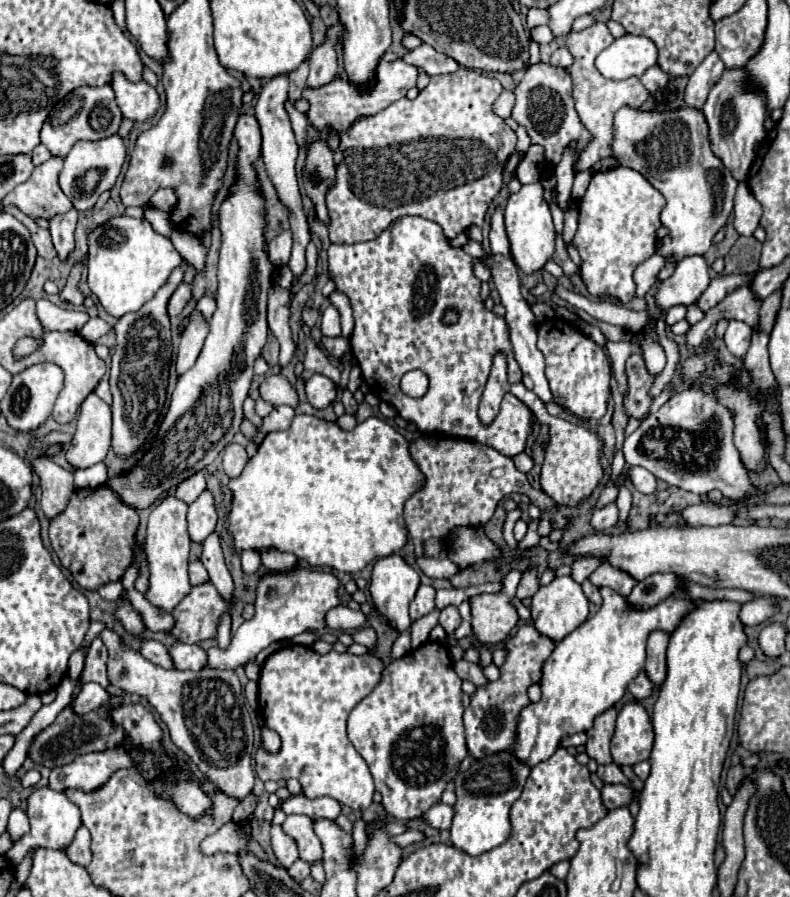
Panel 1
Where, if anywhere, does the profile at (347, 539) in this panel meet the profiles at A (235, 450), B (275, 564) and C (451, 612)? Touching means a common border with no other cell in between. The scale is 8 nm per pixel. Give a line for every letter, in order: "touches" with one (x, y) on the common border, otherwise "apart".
A: touches (241, 470)
B: touches (281, 550)
C: apart

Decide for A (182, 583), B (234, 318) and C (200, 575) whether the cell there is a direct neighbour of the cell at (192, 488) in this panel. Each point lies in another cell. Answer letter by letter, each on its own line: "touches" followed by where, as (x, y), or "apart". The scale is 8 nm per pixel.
A: touches (181, 499)
B: touches (186, 479)
C: apart

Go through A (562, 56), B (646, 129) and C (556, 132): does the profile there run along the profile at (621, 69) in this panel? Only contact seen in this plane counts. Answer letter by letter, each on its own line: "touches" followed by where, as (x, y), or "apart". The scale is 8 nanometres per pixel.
A: apart
B: apart
C: apart

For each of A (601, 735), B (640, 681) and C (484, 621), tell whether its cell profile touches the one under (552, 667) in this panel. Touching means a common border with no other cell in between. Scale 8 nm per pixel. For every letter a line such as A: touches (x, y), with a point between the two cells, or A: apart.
A: touches (598, 715)
B: touches (633, 679)
C: apart

